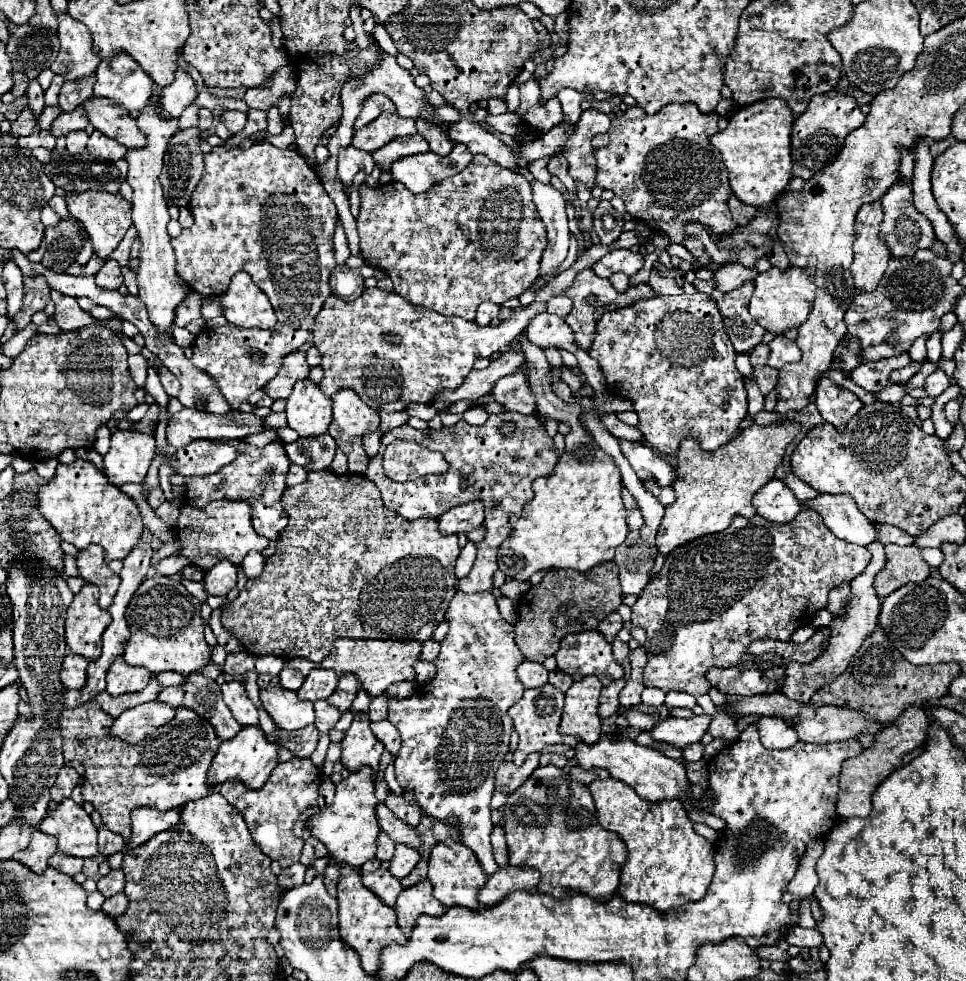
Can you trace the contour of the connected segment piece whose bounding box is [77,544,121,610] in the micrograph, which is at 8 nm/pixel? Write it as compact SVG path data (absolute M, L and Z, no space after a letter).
M93 544L87 550L79 552L77 568L79 568L79 576L85 582L93 582L93 584L99 586L99 590L101 590L99 606L103 610L109 608L115 594L117 594L121 578L107 568L107 562L103 560L103 548L99 544Z

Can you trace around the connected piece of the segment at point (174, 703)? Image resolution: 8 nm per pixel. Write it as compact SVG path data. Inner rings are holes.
M177 686L177 688L163 688L163 690L157 694L157 702L169 704L171 708L179 708L179 706L183 704L181 686Z

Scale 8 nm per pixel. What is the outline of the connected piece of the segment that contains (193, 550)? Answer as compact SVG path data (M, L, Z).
M217 500L209 502L205 508L183 504L175 534L183 542L179 554L203 570L211 570L221 560L229 560L239 566L249 552L263 552L269 544L269 540L255 532L251 524L251 508L245 500Z

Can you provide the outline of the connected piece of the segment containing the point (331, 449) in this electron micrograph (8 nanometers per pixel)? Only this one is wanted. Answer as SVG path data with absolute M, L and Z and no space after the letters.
M323 434L321 438L297 438L295 442L285 444L285 452L291 462L303 466L307 472L329 470L335 458L335 450L337 444L329 434Z

